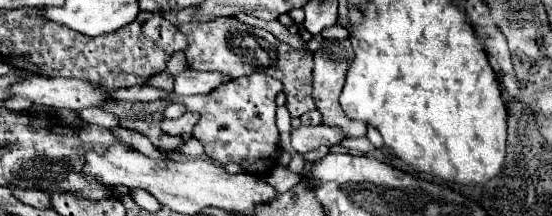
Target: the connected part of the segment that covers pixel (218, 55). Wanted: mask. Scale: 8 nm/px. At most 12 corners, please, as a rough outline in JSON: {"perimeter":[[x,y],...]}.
{"perimeter":[[237,18],[181,24],[187,64],[283,82],[287,110],[315,110],[313,54]]}

